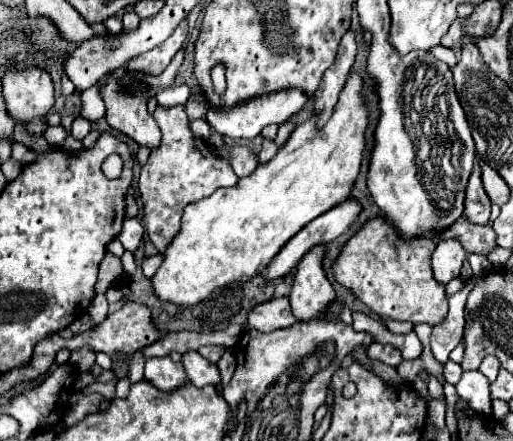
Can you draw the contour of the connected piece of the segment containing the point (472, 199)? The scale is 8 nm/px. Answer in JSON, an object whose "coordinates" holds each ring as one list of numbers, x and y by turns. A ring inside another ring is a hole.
{"coordinates":[[475,165,469,185,467,185,467,195,465,195,465,219,471,223,485,225,489,221,491,213,491,199,487,199,487,191,483,191,483,181,481,181,481,167]]}

